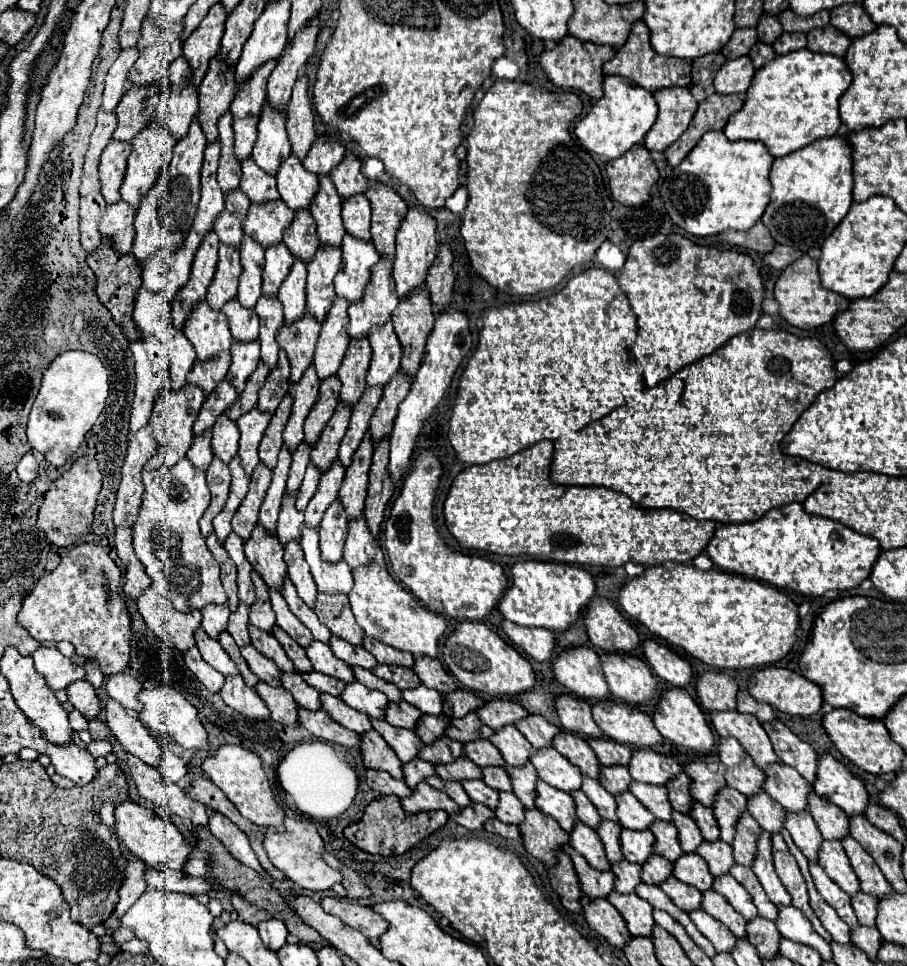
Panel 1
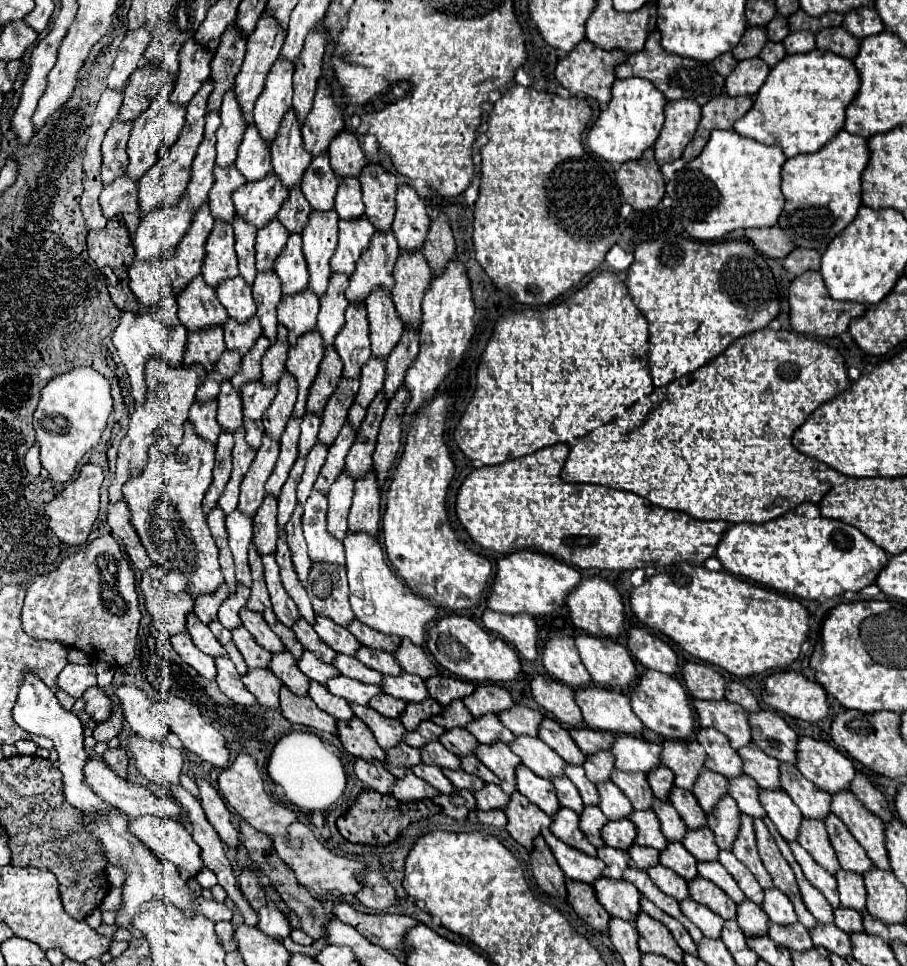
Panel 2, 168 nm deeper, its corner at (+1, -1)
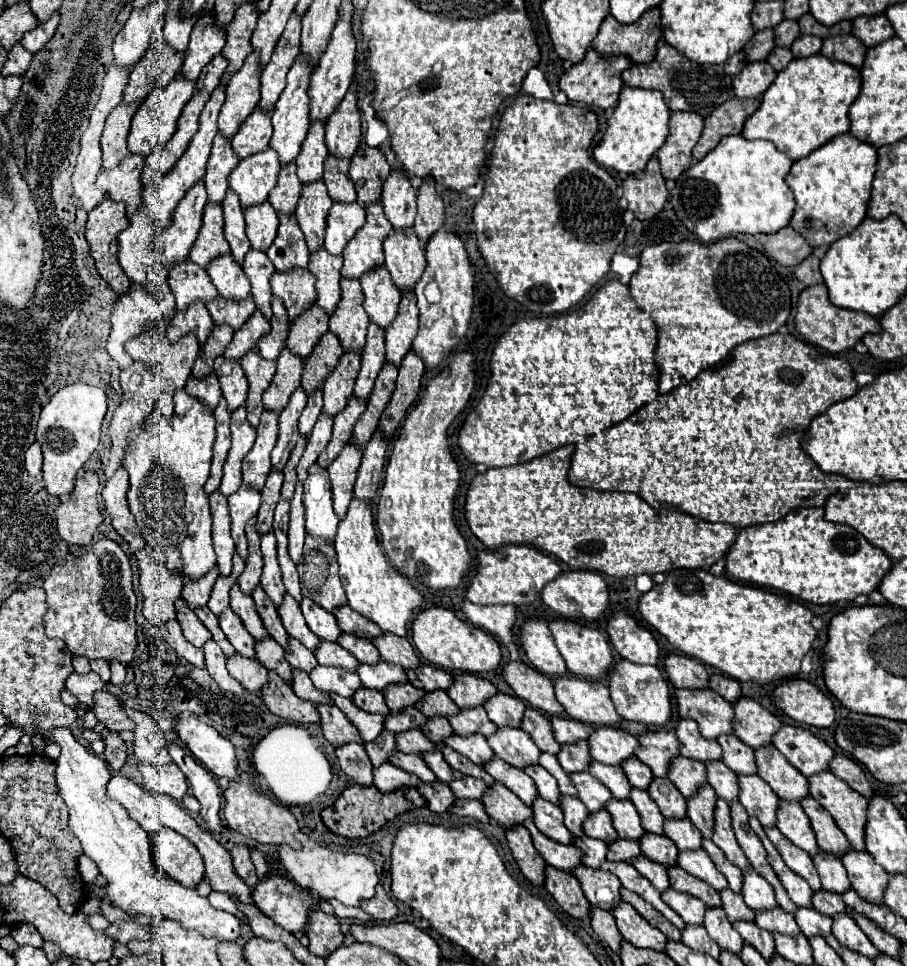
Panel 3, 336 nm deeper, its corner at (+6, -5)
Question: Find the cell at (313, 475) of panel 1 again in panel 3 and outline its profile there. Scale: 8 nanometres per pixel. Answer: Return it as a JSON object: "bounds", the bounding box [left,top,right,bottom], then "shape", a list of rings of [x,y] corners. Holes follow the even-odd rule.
{"bounds":[296,414,334,480],"shape":[[[320,414],[318,422],[314,424],[314,428],[312,428],[312,432],[310,432],[310,436],[308,436],[308,444],[306,444],[306,450],[304,450],[302,458],[300,458],[300,464],[298,464],[298,468],[296,468],[298,480],[304,480],[304,478],[306,478],[308,468],[316,462],[318,454],[320,454],[320,452],[326,448],[326,444],[330,442],[332,424],[334,424],[332,418],[328,418],[326,414]]]}

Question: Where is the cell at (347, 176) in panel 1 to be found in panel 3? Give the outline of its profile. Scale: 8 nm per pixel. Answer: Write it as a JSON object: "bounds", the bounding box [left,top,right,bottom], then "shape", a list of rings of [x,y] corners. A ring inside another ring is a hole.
{"bounds":[326,80,360,158],"shape":[[[356,80],[348,88],[340,106],[328,116],[326,122],[326,146],[330,154],[340,158],[352,158],[360,142],[360,108],[358,108],[358,84]]]}

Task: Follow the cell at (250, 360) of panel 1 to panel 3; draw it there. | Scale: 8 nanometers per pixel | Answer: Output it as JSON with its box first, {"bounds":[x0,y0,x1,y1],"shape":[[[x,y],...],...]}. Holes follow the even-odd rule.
{"bounds":[206,296,256,330],"shape":[[[216,296],[212,302],[208,302],[206,308],[216,324],[230,324],[234,330],[238,330],[256,310],[256,304],[252,302],[252,296],[244,302],[232,302]]]}

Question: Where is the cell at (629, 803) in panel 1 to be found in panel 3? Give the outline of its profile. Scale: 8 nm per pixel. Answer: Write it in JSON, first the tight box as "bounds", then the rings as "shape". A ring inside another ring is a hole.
{"bounds":[570,772,612,812],"shape":[[[588,772],[570,774],[570,780],[576,786],[578,798],[584,802],[588,812],[596,812],[596,810],[604,808],[606,802],[612,798],[610,790],[602,782],[598,782],[594,776],[590,776]]]}

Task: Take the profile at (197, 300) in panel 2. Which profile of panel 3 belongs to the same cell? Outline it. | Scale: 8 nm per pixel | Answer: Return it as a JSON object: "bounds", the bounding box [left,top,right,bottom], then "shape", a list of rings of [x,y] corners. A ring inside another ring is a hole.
{"bounds":[170,258,218,310],"shape":[[[190,258],[188,262],[180,262],[180,266],[172,266],[170,290],[176,296],[178,310],[186,310],[190,302],[196,302],[196,300],[210,302],[218,296],[218,290],[216,286],[212,286],[208,272],[196,266]]]}

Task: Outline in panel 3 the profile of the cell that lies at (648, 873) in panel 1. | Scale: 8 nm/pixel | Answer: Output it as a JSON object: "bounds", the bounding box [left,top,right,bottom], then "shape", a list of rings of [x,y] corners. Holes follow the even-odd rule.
{"bounds":[606,838,640,862],"shape":[[[618,838],[614,842],[608,844],[608,854],[606,858],[612,860],[612,862],[630,862],[634,856],[640,854],[640,846],[638,842],[628,842],[624,838]]]}

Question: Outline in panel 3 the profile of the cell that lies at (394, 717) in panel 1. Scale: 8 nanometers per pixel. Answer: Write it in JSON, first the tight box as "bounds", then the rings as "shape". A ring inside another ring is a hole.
{"bounds":[352,686,390,716],"shape":[[[362,686],[360,690],[356,690],[352,700],[354,700],[354,704],[358,708],[362,708],[366,712],[376,712],[376,714],[382,714],[382,716],[390,714],[390,710],[388,710],[388,706],[384,702],[384,696],[378,690],[368,690],[368,688]]]}

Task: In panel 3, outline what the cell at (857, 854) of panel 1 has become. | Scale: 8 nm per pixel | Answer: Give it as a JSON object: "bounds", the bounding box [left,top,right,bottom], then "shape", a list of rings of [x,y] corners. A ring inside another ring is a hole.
{"bounds":[802,796,850,856],"shape":[[[806,796],[802,802],[802,808],[806,816],[810,818],[810,826],[816,834],[816,842],[824,852],[832,852],[836,856],[842,856],[850,844],[844,838],[844,832],[836,826],[836,822],[830,818],[830,814],[810,796]]]}

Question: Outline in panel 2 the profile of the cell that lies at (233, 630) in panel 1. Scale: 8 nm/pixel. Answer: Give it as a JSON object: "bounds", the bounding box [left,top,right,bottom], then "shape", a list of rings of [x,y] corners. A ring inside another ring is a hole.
{"bounds":[219,586,249,630],"shape":[[[237,586],[237,592],[233,596],[229,596],[221,608],[219,608],[219,622],[227,628],[227,630],[235,630],[241,626],[241,620],[239,620],[239,610],[243,606],[247,606],[247,600],[249,600],[249,590],[245,586]]]}

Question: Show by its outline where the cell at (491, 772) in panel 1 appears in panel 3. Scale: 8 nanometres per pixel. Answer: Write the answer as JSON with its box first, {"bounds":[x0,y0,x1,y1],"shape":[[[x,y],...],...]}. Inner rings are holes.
{"bounds":[442,746,494,786],"shape":[[[444,746],[444,748],[442,748],[442,754],[444,754],[444,760],[446,760],[454,770],[458,770],[458,772],[462,772],[462,774],[468,774],[468,776],[474,776],[474,778],[480,778],[480,780],[484,780],[488,786],[490,786],[490,782],[494,782],[494,778],[488,776],[488,772],[484,772],[482,766],[476,766],[474,762],[468,762],[468,758],[464,758],[462,754],[456,754],[456,750]]]}

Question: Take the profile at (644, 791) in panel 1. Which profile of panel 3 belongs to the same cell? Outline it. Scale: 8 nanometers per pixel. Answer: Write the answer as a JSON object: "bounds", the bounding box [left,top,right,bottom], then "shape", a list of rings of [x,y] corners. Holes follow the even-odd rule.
{"bounds":[588,762,630,798],"shape":[[[590,762],[590,768],[588,772],[598,778],[610,792],[614,798],[628,798],[628,792],[630,792],[630,782],[628,778],[624,776],[622,768],[620,766],[604,766],[600,762]]]}

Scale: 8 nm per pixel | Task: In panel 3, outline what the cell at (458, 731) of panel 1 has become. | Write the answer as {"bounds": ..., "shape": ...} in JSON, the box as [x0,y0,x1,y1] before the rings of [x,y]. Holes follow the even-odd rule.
{"bounds":[420,690,458,718],"shape":[[[438,690],[438,692],[426,692],[424,694],[424,698],[420,700],[420,710],[428,718],[432,718],[436,714],[440,714],[440,716],[452,716],[452,714],[458,712],[458,706],[450,700],[450,696],[446,692]]]}

